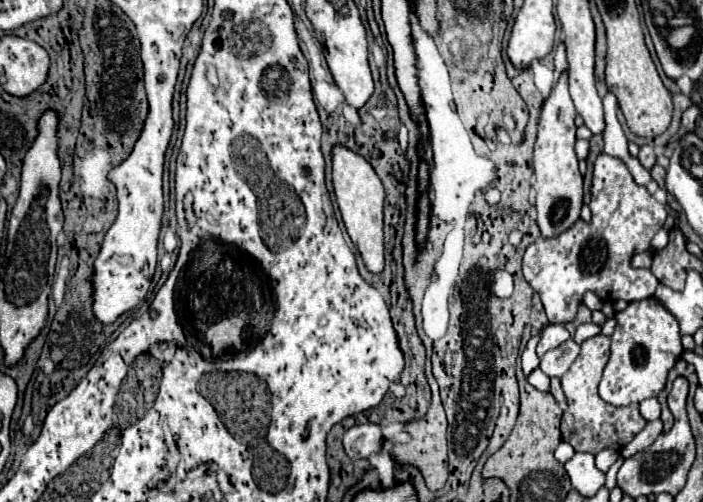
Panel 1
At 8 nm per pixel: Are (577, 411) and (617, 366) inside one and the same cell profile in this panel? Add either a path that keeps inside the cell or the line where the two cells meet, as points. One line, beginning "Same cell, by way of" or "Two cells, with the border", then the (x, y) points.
Two cells, with the border (610, 336), (611, 353), (599, 384), (600, 397), (606, 403), (616, 407), (625, 407), (632, 403), (639, 404)

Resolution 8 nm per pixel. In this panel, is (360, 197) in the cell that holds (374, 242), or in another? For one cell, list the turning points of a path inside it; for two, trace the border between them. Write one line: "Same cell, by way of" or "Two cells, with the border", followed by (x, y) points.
Same cell, by way of (367, 220)

